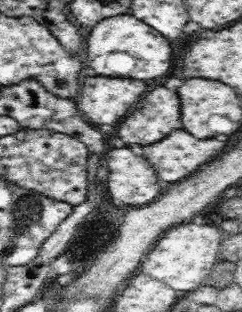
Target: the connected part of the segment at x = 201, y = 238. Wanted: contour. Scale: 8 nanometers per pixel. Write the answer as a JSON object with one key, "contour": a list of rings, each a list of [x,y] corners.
{"contour":[[[183,223],[167,229],[165,237],[159,239],[153,251],[143,259],[141,263],[143,273],[161,279],[162,283],[175,291],[189,292],[191,289],[197,289],[207,279],[217,261],[217,249],[225,236],[219,231],[221,229],[213,225],[193,225],[193,223]]]}

